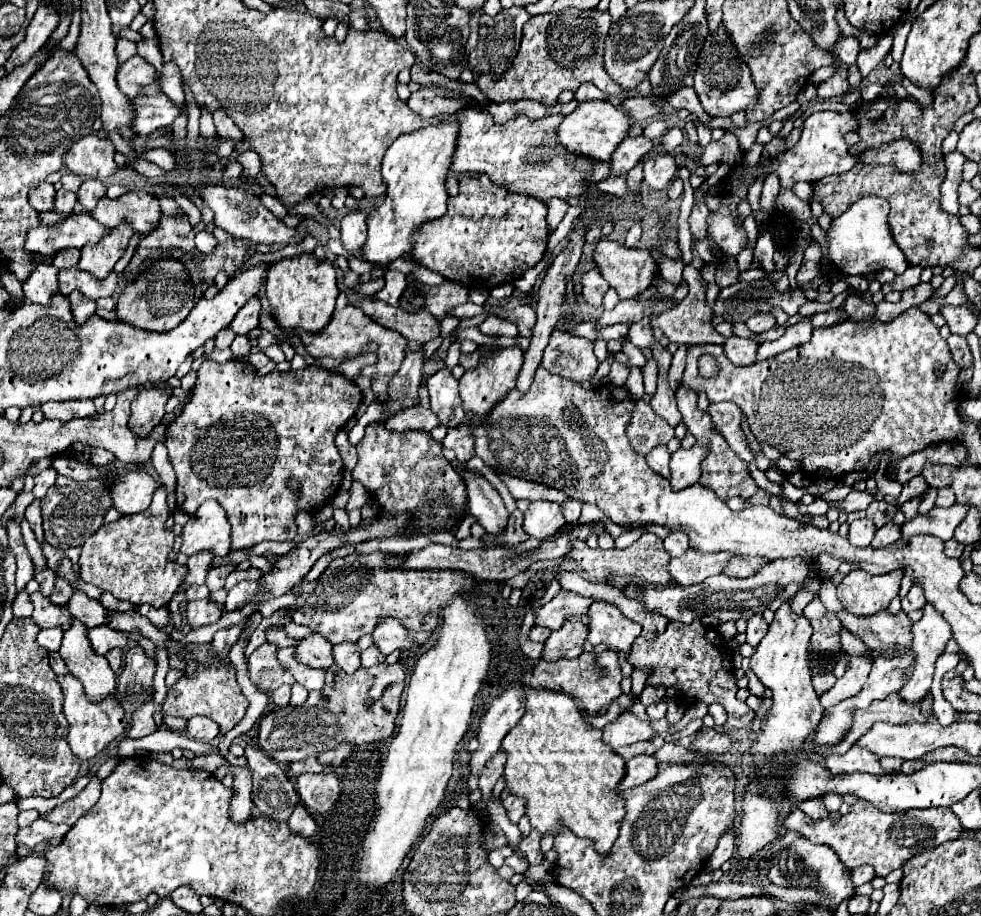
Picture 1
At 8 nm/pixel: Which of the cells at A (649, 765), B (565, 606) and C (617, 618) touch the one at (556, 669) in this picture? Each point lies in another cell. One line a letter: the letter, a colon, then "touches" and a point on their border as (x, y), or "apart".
A: apart
B: apart
C: touches (613, 652)

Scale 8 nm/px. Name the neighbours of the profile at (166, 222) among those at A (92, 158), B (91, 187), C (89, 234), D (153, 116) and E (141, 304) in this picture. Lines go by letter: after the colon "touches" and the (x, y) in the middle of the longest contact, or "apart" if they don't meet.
A: apart
B: apart
C: apart
D: apart
E: touches (156, 257)

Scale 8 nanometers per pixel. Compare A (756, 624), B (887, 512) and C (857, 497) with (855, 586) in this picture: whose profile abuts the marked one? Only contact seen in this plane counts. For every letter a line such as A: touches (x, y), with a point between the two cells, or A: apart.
A: apart
B: apart
C: apart

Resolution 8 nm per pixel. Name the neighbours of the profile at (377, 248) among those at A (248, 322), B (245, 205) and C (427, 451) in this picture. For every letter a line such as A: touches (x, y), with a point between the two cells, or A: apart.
A: apart
B: apart
C: apart

